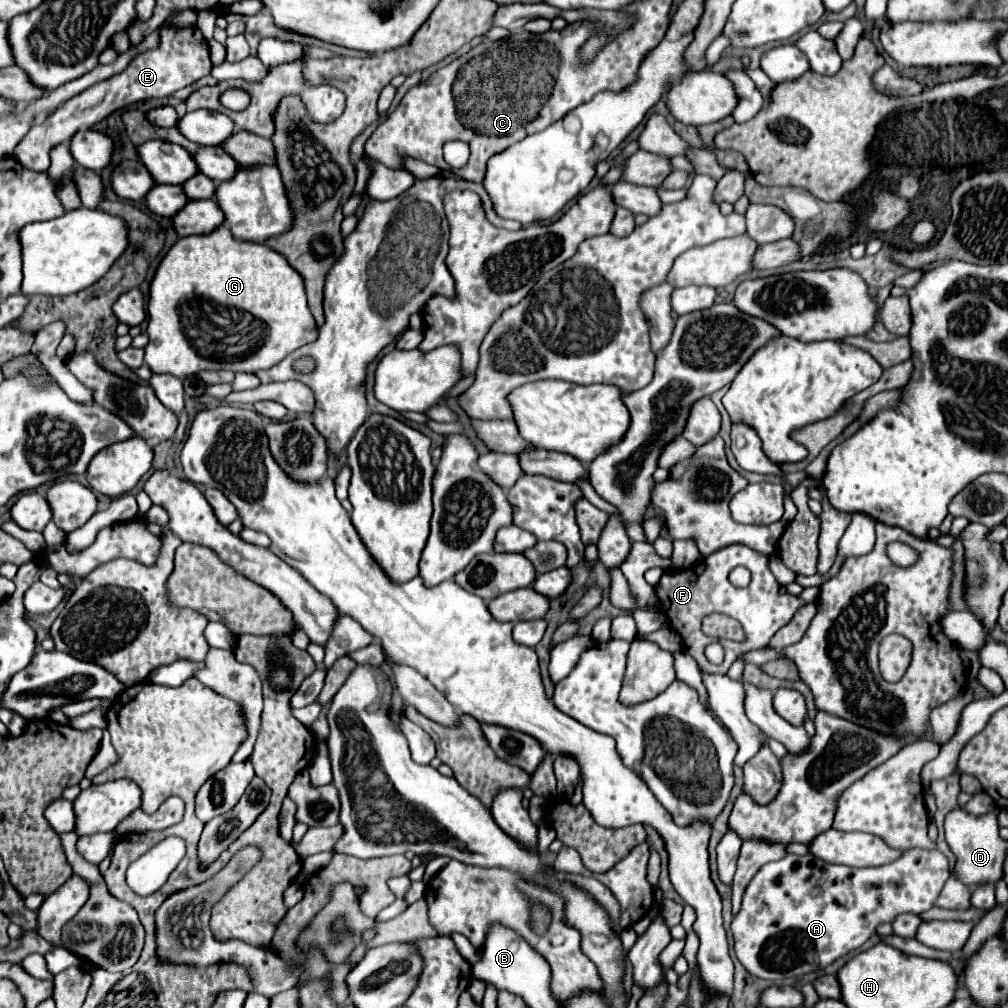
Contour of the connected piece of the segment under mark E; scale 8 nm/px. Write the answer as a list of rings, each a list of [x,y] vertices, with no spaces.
[[[165,22],[157,28],[157,32],[159,32],[157,48],[137,54],[123,72],[83,90],[81,94],[61,104],[49,118],[33,124],[27,136],[17,144],[13,152],[15,160],[19,160],[23,168],[43,172],[49,168],[49,150],[61,142],[71,140],[71,136],[77,130],[91,128],[93,124],[107,118],[111,112],[125,108],[129,104],[151,98],[167,98],[173,92],[197,82],[199,78],[211,72],[213,66],[209,60],[209,46],[207,40],[203,40],[203,34],[199,32],[197,26],[173,26],[171,22]]]

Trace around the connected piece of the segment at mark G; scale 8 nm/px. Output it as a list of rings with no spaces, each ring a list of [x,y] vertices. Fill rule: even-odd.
[[[219,226],[215,230],[211,230],[209,234],[199,234],[199,236],[185,236],[185,238],[179,238],[171,248],[169,252],[163,256],[161,264],[157,266],[157,272],[149,284],[149,300],[147,300],[147,316],[149,316],[149,322],[147,322],[147,336],[149,336],[149,342],[147,346],[143,348],[145,350],[145,364],[151,368],[151,372],[155,374],[173,374],[181,380],[189,378],[189,376],[195,376],[197,372],[201,370],[233,370],[233,372],[257,372],[257,370],[265,370],[265,368],[271,368],[275,364],[279,364],[287,354],[291,354],[293,350],[317,340],[317,328],[315,328],[315,320],[307,308],[307,298],[305,298],[305,290],[303,290],[303,278],[289,266],[289,262],[285,260],[285,256],[281,256],[279,252],[271,250],[269,246],[263,246],[263,244],[257,244],[257,242],[245,242],[245,240],[235,240],[229,232],[227,226]],[[243,316],[245,316],[245,324],[249,322],[251,328],[245,328],[245,334],[243,334]],[[225,338],[239,338],[243,340],[243,348],[235,348],[235,340],[225,340]]]

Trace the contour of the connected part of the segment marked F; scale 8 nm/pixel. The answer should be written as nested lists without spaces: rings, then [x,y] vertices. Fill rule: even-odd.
[[[733,544],[729,548],[723,548],[723,550],[715,552],[715,554],[709,554],[695,568],[665,572],[661,576],[661,580],[657,582],[655,594],[659,598],[659,610],[667,616],[671,628],[685,640],[685,652],[689,652],[699,662],[699,668],[703,672],[707,672],[707,674],[727,674],[729,666],[737,660],[739,654],[755,650],[755,648],[765,648],[769,644],[769,640],[773,638],[773,634],[779,628],[783,628],[801,606],[807,604],[805,600],[801,600],[797,596],[791,596],[787,592],[785,594],[779,592],[779,584],[777,584],[775,576],[771,574],[771,570],[767,566],[767,560],[769,560],[767,556],[761,556],[747,546]],[[735,566],[745,566],[753,572],[749,588],[735,588],[729,582],[727,574]],[[711,612],[725,612],[727,616],[731,616],[735,620],[741,620],[741,626],[747,634],[745,642],[725,640],[721,643],[725,655],[723,664],[719,664],[719,666],[709,664],[709,660],[703,654],[705,646],[715,642],[713,638],[707,638],[701,632],[701,620]]]

